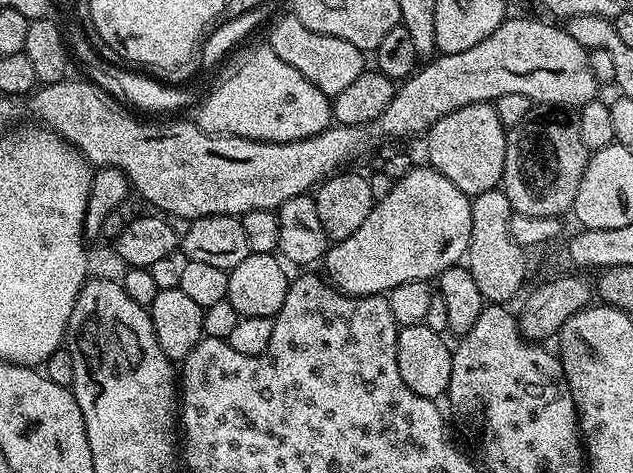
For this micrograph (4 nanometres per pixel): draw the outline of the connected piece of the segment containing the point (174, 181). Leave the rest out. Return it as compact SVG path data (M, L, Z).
M508 16L503 22L499 24L499 29L493 31L491 37L481 39L481 43L477 43L477 47L469 47L469 51L461 51L460 53L445 53L436 55L426 63L420 64L415 72L410 77L406 78L396 88L393 99L389 103L389 107L385 107L385 111L381 111L381 115L377 115L377 119L373 119L367 125L337 125L332 124L325 131L321 131L317 135L313 135L309 139L301 139L300 141L290 141L289 143L273 143L272 141L254 141L253 139L245 139L244 137L228 137L218 133L206 133L199 128L198 124L187 121L171 121L168 125L146 125L143 121L138 121L135 117L130 117L126 113L128 110L124 108L118 100L107 102L103 98L103 93L95 85L90 85L87 81L71 81L72 79L64 79L57 82L56 85L43 85L34 90L31 101L31 113L36 117L36 122L42 123L51 132L56 133L58 137L62 137L68 145L74 145L75 150L82 157L86 157L91 162L92 166L98 167L100 165L108 165L114 169L120 169L126 175L128 181L131 182L131 188L136 194L140 193L145 200L151 205L156 205L158 212L163 215L170 215L175 217L187 217L186 219L194 219L197 217L208 217L209 215L229 215L230 217L242 218L244 213L249 211L261 211L262 209L269 209L272 211L278 210L279 206L284 205L289 199L294 197L302 197L310 194L320 183L327 180L328 177L340 172L351 161L351 156L354 153L362 151L366 145L375 145L378 141L399 141L402 137L415 137L426 134L433 123L437 123L437 119L441 119L445 115L449 115L449 111L457 111L457 107L469 107L469 103L481 103L482 101L490 101L494 103L501 95L525 95L533 103L541 104L543 107L563 107L559 105L572 105L578 107L596 100L597 93L595 88L600 88L601 83L593 75L593 69L589 67L589 50L581 43L577 43L577 39L573 39L573 35L569 35L566 28L557 26L550 20L542 19L543 21L534 21L531 17L514 17Z

